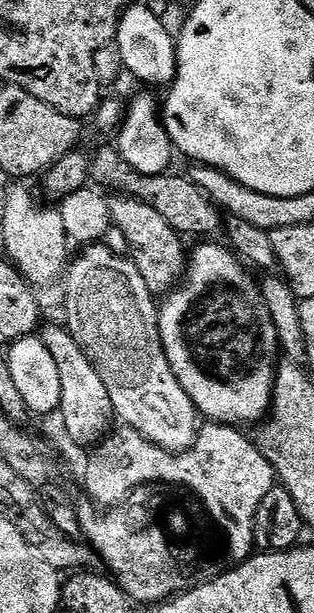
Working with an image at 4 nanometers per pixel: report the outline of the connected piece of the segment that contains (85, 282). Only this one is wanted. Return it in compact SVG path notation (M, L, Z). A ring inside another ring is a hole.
M91 244L81 253L75 262L73 259L69 263L64 274L64 326L100 374L100 379L112 398L115 415L121 420L123 418L126 421L123 423L129 429L139 430L149 442L156 443L161 450L181 452L190 449L198 437L200 415L195 410L188 392L184 392L180 380L176 380L172 364L168 364L168 356L160 338L160 306L155 295L151 294L148 284L144 284L144 276L140 276L129 257L116 255L103 244Z

